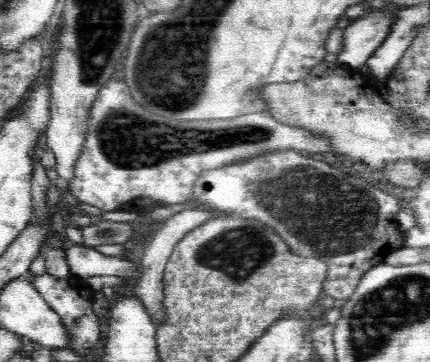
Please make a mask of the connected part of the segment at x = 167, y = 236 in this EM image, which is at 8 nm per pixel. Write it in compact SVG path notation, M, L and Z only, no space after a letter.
M191 206L188 210L182 210L169 218L167 218L160 228L148 239L144 245L143 256L141 257L142 276L133 289L125 289L126 295L134 295L147 310L147 314L151 316L155 327L162 322L167 321L167 312L165 312L165 304L163 304L163 276L168 262L169 256L172 254L173 248L180 239L183 239L189 231L199 227L202 223L209 221L213 217L213 210L203 207Z

